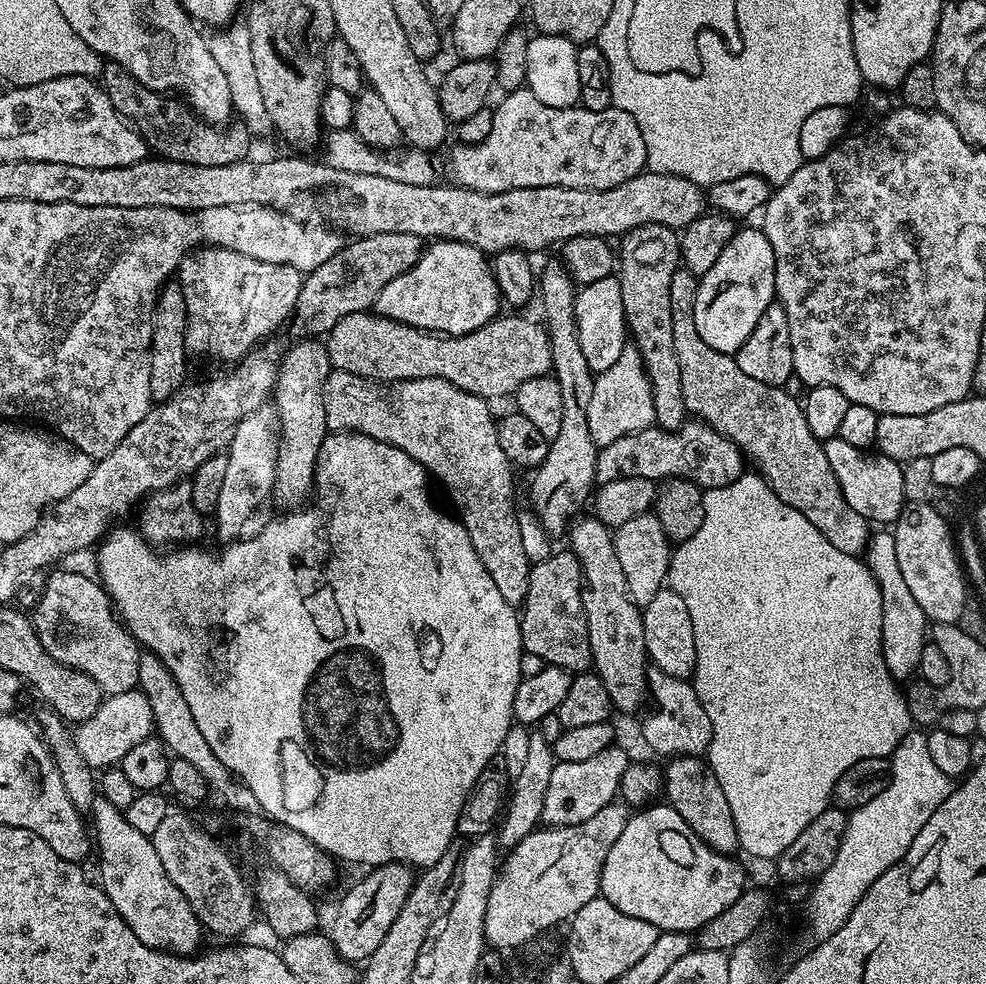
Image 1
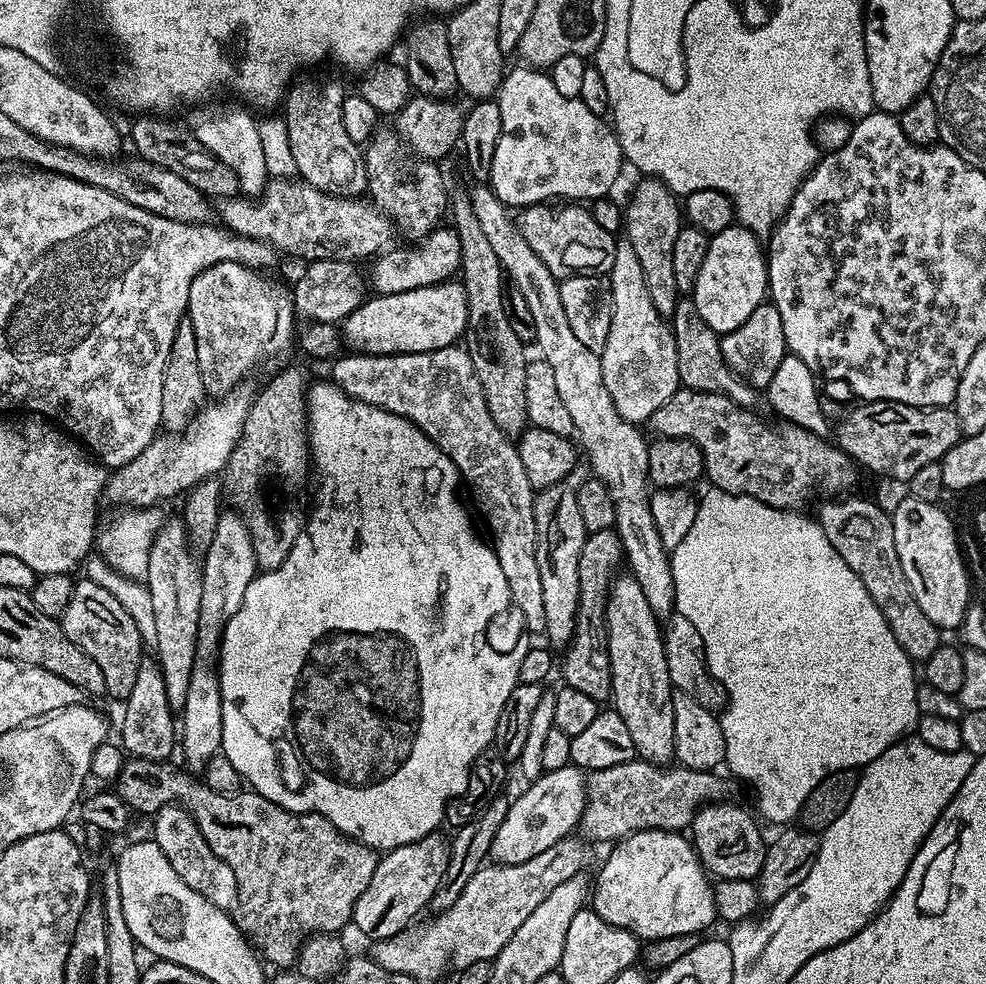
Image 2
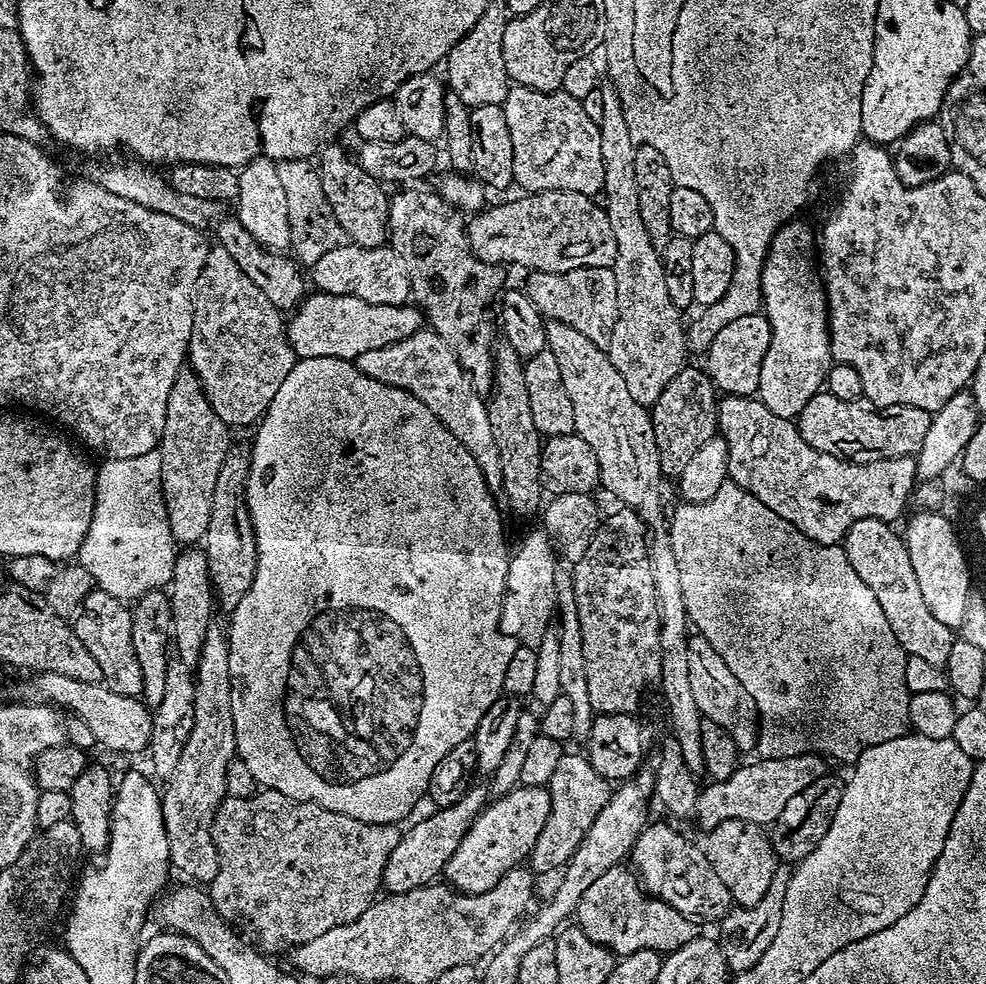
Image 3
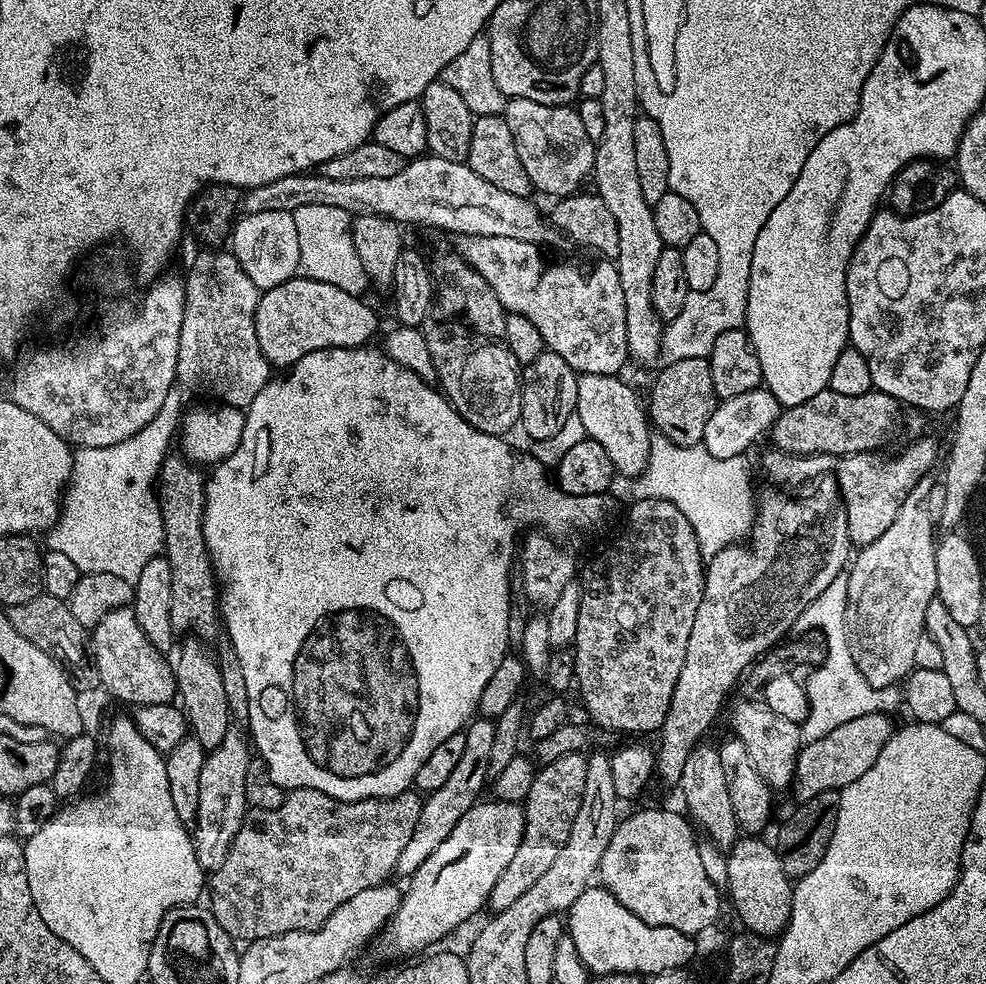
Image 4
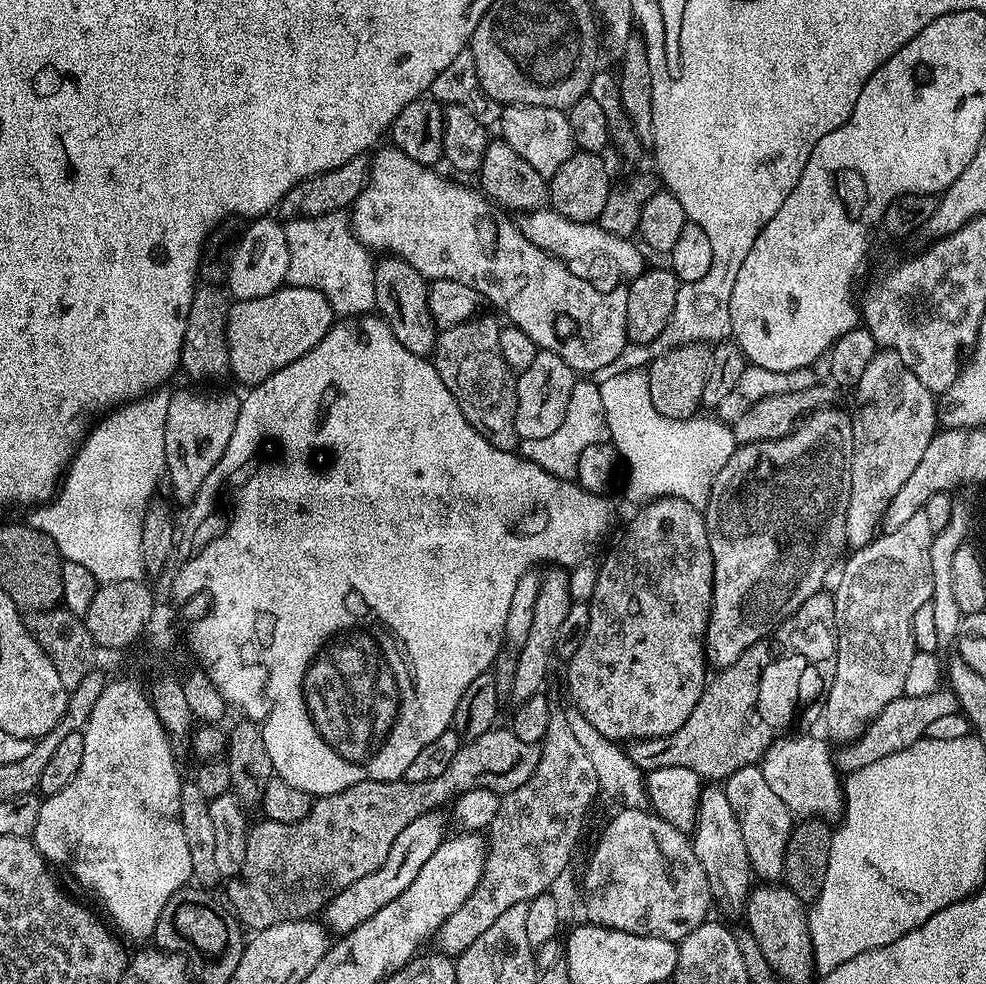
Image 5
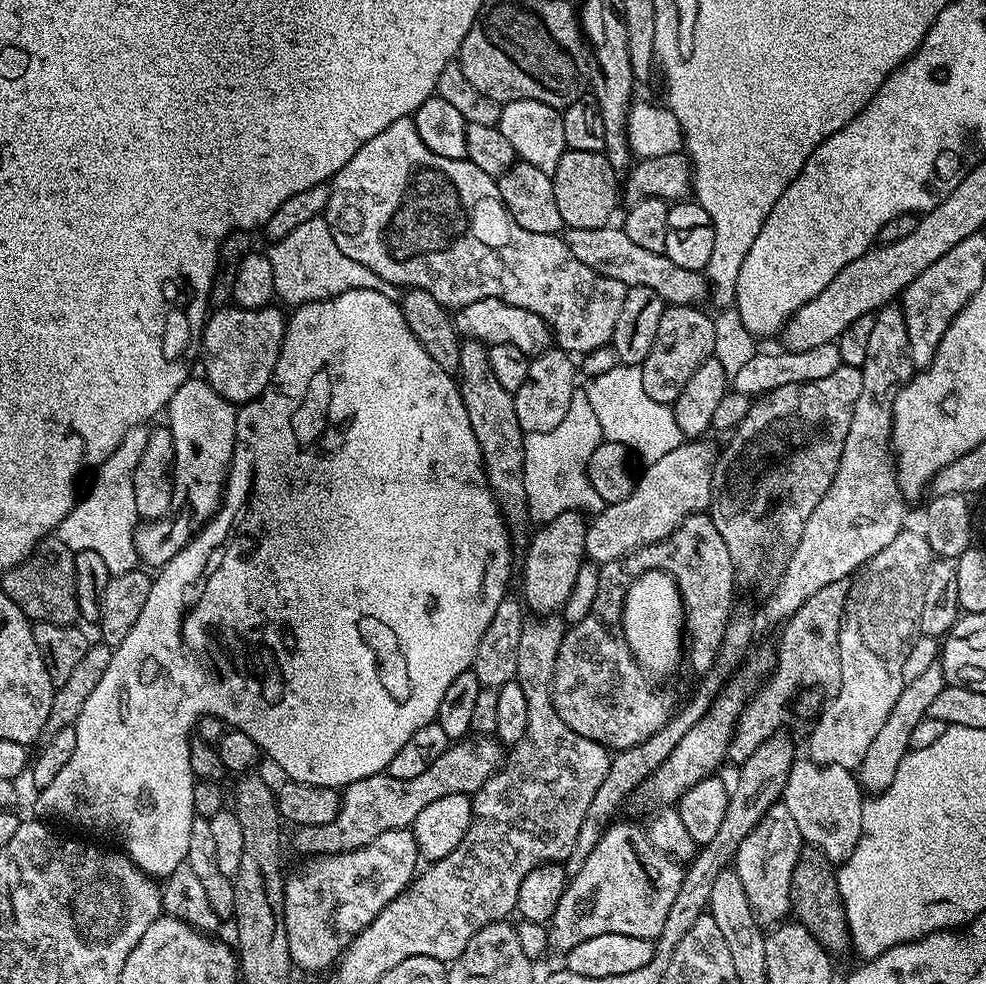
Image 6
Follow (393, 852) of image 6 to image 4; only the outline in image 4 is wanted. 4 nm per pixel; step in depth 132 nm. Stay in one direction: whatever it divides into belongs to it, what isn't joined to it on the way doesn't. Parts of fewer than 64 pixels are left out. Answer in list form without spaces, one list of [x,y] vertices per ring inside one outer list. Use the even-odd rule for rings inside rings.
[[[476,718],[467,725],[464,737],[466,738],[466,751],[462,753],[462,758],[454,766],[454,774],[438,790],[427,793],[426,799],[421,803],[418,814],[418,826],[414,826],[414,834],[410,834],[410,842],[406,842],[406,847],[402,850],[402,855],[396,863],[396,872],[404,875],[404,878],[411,878],[418,866],[450,838],[450,830],[458,826],[458,822],[481,799],[480,791],[485,791],[489,783],[488,763],[490,762],[490,750],[494,743],[495,723],[491,720]]]

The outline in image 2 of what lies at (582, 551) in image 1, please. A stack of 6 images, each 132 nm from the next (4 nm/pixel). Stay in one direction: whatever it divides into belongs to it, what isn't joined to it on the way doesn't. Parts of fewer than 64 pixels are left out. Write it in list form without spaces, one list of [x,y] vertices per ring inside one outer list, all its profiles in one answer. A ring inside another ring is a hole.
[[[630,572],[619,573],[612,581],[605,612],[607,656],[610,658],[613,711],[629,727],[636,755],[651,764],[669,765],[675,757],[675,696],[667,669],[662,626],[653,614],[642,586]]]

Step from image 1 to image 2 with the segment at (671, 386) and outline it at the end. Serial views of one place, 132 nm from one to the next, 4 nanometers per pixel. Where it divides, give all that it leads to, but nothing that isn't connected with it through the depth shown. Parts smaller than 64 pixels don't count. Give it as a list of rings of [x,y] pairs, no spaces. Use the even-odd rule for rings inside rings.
[[[650,176],[641,180],[641,184],[633,190],[628,200],[628,209],[624,212],[623,235],[630,246],[634,246],[634,254],[638,254],[654,310],[658,310],[662,317],[671,318],[676,303],[682,298],[678,282],[674,279],[674,242],[682,227],[682,204],[676,193],[669,190],[661,180]]]

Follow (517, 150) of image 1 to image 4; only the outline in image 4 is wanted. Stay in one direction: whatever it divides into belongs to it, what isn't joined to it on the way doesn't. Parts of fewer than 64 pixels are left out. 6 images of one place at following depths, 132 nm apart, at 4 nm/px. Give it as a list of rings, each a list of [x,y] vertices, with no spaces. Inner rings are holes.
[[[526,98],[509,99],[503,117],[510,126],[510,134],[514,134],[518,158],[522,158],[522,167],[530,174],[530,182],[537,193],[563,198],[581,191],[580,183],[593,175],[596,166],[596,141],[586,134],[575,107],[546,106]]]

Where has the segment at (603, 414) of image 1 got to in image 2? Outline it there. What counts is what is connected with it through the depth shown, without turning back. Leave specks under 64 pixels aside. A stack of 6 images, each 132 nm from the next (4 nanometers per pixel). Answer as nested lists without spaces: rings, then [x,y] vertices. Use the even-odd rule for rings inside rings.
[[[626,238],[616,241],[614,266],[606,274],[606,283],[612,291],[612,317],[610,318],[610,334],[606,338],[606,346],[600,351],[602,366],[602,382],[606,382],[606,390],[610,390],[610,398],[614,398],[614,410],[622,414],[637,426],[643,425],[671,396],[681,387],[678,374],[678,350],[674,342],[669,321],[654,310],[654,302],[650,300],[650,290],[646,288],[646,274],[642,274],[642,265],[638,262],[638,254],[634,254],[634,246]]]

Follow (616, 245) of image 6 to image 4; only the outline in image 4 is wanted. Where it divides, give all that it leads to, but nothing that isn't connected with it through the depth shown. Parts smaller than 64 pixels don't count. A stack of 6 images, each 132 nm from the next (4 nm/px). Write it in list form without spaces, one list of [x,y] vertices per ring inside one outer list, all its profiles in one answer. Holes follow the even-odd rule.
[[[425,154],[409,159],[404,168],[390,178],[349,178],[347,182],[338,182],[334,178],[302,172],[276,178],[266,186],[247,189],[240,197],[239,211],[249,216],[266,210],[293,213],[302,206],[336,206],[353,217],[384,216],[401,226],[429,224],[446,232],[460,232],[461,237],[518,238],[537,246],[558,243],[562,240],[561,233],[545,217],[544,220],[540,217],[532,202],[527,196],[509,194],[486,182],[486,178],[470,170],[467,162],[450,162]]]

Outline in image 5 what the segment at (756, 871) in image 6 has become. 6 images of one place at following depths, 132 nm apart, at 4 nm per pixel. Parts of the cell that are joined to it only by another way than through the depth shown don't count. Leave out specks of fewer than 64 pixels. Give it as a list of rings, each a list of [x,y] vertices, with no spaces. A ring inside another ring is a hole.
[[[759,763],[742,766],[726,777],[722,787],[726,798],[730,798],[730,806],[734,810],[734,818],[738,818],[738,826],[742,826],[742,838],[746,838],[748,857],[753,869],[783,869],[786,842],[794,827],[794,817],[786,802],[782,802],[782,798],[778,798],[778,794],[770,790],[763,767]]]

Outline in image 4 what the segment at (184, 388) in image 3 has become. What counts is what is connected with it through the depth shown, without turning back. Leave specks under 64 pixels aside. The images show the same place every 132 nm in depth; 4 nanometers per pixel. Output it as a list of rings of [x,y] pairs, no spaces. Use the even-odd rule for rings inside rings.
[[[169,454],[164,459],[158,477],[158,503],[164,527],[163,555],[167,556],[174,578],[174,602],[170,602],[170,622],[173,629],[180,628],[205,642],[215,641],[218,635],[218,581],[208,554],[204,537],[204,485],[206,476],[197,465],[180,454]]]

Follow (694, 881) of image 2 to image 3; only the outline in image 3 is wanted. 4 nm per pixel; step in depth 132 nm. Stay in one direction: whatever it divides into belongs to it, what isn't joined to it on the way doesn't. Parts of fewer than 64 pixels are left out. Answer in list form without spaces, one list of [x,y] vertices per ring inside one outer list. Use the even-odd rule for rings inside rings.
[[[617,866],[606,870],[587,888],[574,913],[575,923],[594,942],[625,956],[634,950],[654,950],[667,954],[686,946],[698,935],[697,921],[683,916],[666,902],[644,891],[635,871]]]

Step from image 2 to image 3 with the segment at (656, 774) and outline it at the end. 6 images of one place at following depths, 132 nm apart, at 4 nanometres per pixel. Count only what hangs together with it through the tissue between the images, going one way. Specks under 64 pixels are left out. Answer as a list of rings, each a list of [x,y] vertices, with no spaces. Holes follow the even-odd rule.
[[[813,751],[803,754],[780,754],[777,760],[741,763],[730,778],[712,780],[699,789],[694,820],[700,823],[701,829],[704,830],[731,820],[771,826],[776,823],[778,814],[782,814],[786,802],[794,798],[794,794],[802,794],[802,790],[806,790],[810,782],[826,775],[824,763],[825,757]],[[565,754],[546,787],[550,794],[550,814],[546,818],[546,826],[542,826],[542,834],[538,834],[538,842],[534,842],[530,857],[531,871],[536,874],[563,869],[613,793],[609,781],[596,773],[584,754]]]

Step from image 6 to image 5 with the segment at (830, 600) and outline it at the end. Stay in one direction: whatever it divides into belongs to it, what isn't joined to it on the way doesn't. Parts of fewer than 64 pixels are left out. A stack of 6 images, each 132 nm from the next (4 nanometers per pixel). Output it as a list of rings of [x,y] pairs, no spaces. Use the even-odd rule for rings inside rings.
[[[809,602],[801,606],[788,620],[783,620],[767,640],[759,640],[750,646],[730,667],[719,671],[716,678],[707,683],[698,706],[694,706],[694,714],[674,730],[674,734],[666,734],[662,738],[646,738],[645,740],[629,740],[626,751],[630,761],[640,768],[644,774],[654,770],[662,770],[662,766],[686,766],[686,770],[694,770],[701,778],[712,782],[723,781],[726,777],[747,764],[755,764],[763,757],[764,752],[777,739],[778,734],[789,731],[792,715],[796,712],[796,703],[800,700],[800,687],[806,675],[820,680],[821,689],[828,689],[834,682],[836,673],[836,612],[830,606],[819,608],[819,603]]]

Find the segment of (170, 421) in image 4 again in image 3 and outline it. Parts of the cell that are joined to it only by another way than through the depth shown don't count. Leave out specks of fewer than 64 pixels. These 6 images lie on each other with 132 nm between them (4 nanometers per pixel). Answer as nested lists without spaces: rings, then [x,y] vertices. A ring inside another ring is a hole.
[[[159,451],[147,452],[146,454],[138,454],[136,458],[118,458],[117,460],[105,459],[104,465],[96,468],[96,504],[93,506],[92,517],[90,518],[90,528],[86,530],[86,538],[82,542],[78,553],[78,562],[90,574],[93,585],[99,591],[110,594],[114,598],[125,602],[135,602],[147,592],[155,592],[157,590],[167,589],[172,582],[174,574],[174,562],[176,561],[176,553],[178,545],[176,539],[170,534],[170,526],[166,518],[164,504],[160,501],[160,471],[162,470],[162,458]]]

